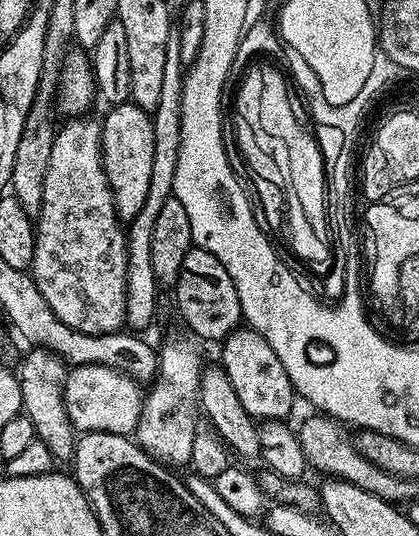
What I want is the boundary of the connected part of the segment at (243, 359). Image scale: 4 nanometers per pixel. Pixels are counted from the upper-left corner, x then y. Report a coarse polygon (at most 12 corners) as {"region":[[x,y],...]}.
{"region":[[251,328],[220,364],[257,421],[288,418],[297,397],[281,359]]}

